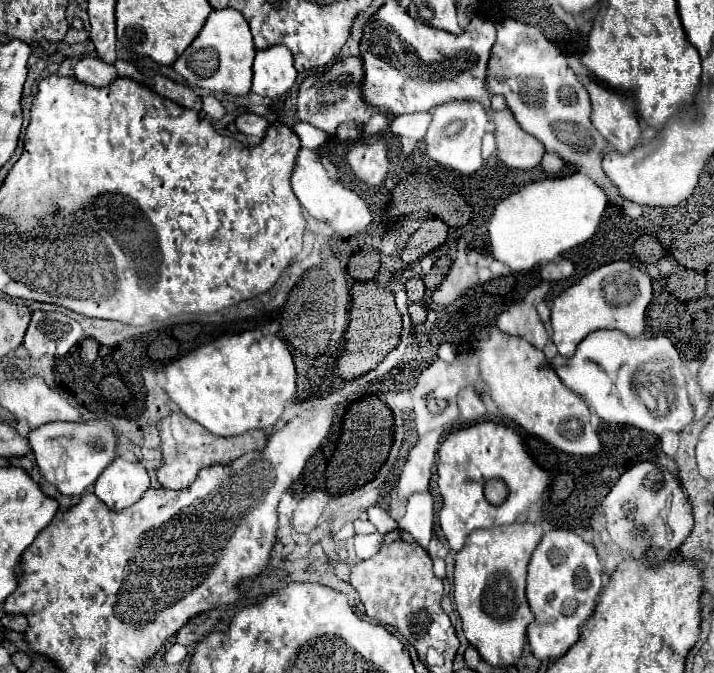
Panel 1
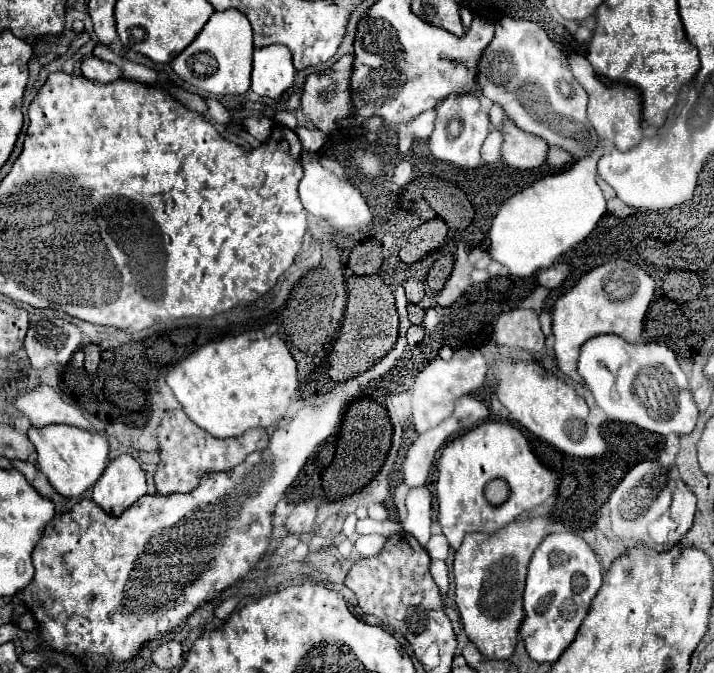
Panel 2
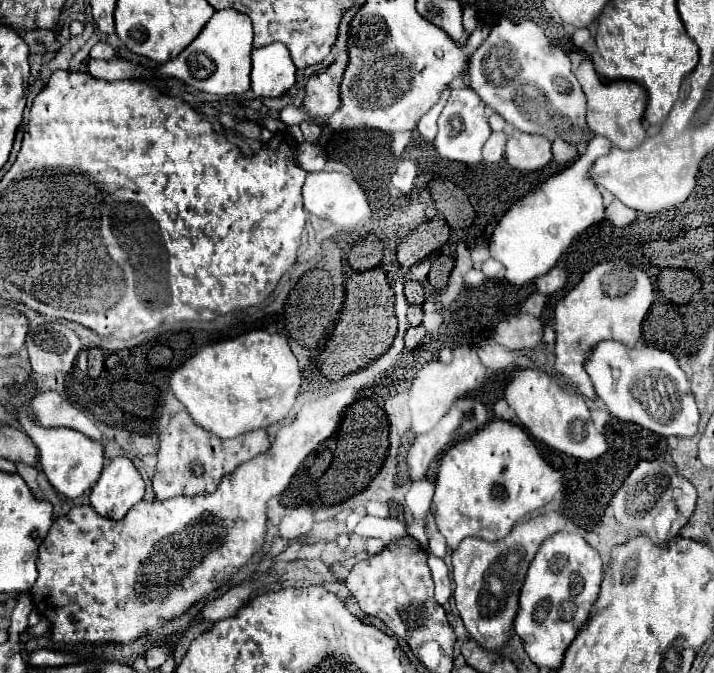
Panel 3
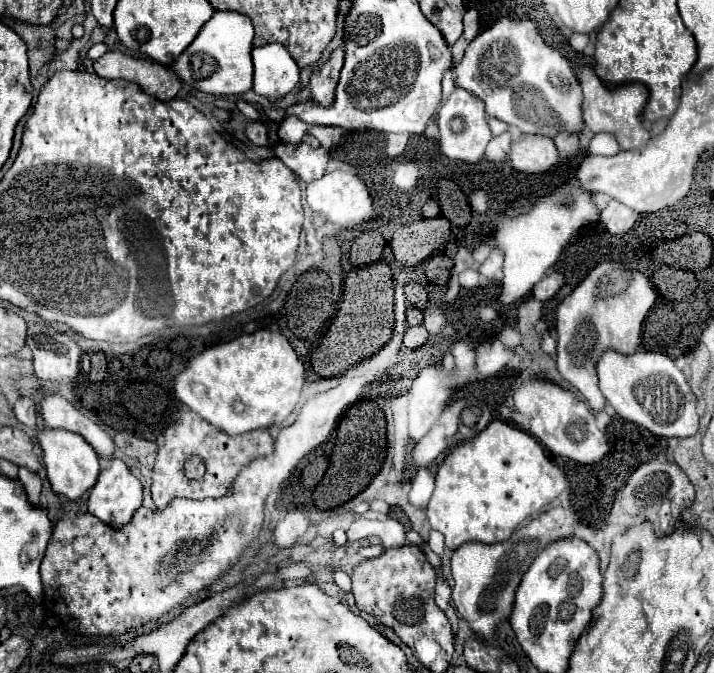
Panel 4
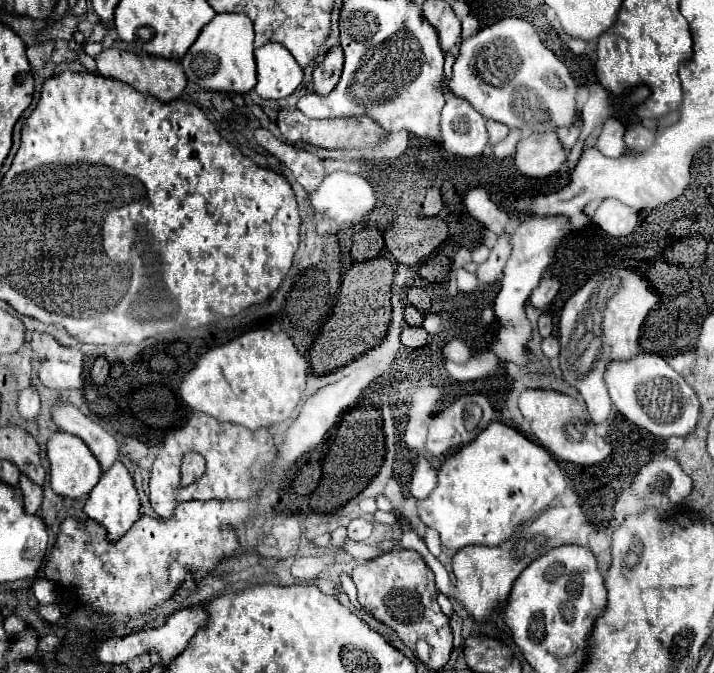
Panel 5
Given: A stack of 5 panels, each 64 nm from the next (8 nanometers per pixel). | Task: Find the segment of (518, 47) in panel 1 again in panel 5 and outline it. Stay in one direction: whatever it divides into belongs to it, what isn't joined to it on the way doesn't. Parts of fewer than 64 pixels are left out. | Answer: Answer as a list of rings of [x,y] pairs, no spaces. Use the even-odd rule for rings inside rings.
[[[504,18],[492,26],[482,28],[478,34],[462,40],[460,54],[454,62],[450,82],[446,88],[458,96],[468,100],[476,110],[482,112],[484,118],[506,124],[508,128],[530,128],[534,132],[548,132],[554,126],[570,126],[576,120],[576,84],[568,72],[568,68],[550,52],[538,38],[534,26],[522,18]]]

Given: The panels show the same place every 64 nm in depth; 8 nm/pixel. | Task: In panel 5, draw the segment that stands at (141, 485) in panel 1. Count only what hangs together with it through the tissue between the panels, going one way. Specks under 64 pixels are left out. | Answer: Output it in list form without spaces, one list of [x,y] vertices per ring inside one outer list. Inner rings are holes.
[[[116,462],[108,472],[102,474],[100,482],[94,486],[94,490],[90,492],[90,496],[84,504],[84,514],[106,530],[110,542],[118,542],[132,528],[132,524],[140,518],[138,510],[140,510],[140,498],[134,488],[132,476],[128,474],[128,470],[122,462]]]

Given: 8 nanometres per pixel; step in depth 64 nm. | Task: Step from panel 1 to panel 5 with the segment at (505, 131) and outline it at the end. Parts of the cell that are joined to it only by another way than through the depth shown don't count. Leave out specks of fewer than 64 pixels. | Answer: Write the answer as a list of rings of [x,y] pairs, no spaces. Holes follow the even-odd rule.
[[[534,132],[520,140],[514,162],[522,174],[544,178],[560,170],[560,164],[566,162],[566,150],[556,132]]]

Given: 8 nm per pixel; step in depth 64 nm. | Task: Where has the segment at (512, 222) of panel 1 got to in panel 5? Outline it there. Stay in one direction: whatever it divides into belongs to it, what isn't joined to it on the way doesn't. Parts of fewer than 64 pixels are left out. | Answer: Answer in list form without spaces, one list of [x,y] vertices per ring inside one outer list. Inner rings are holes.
[[[608,118],[604,122],[604,128],[602,128],[602,134],[596,142],[596,148],[602,152],[602,154],[624,154],[624,132],[626,132],[626,126],[616,120],[616,118]],[[530,216],[510,234],[512,254],[504,268],[502,288],[500,288],[500,292],[496,296],[496,304],[494,304],[494,314],[498,320],[498,332],[496,332],[498,340],[492,348],[492,352],[504,362],[514,362],[518,366],[526,366],[530,362],[528,342],[532,340],[532,326],[526,316],[528,296],[534,290],[534,286],[538,286],[544,270],[552,264],[554,252],[556,252],[558,244],[562,242],[562,238],[566,236],[566,232],[570,232],[568,218],[562,218],[562,216],[534,218],[534,216]],[[522,342],[526,342],[526,344],[522,344]]]

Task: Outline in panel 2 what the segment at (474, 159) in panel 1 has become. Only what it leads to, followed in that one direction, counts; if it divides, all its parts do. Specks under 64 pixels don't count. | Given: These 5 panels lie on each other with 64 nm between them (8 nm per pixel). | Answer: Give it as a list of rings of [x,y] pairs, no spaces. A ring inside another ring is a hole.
[[[450,94],[440,106],[438,106],[438,118],[436,118],[436,130],[430,138],[430,152],[444,162],[452,162],[460,168],[478,168],[480,166],[480,146],[484,138],[490,132],[490,120],[488,114],[482,112],[480,100],[476,94]]]

